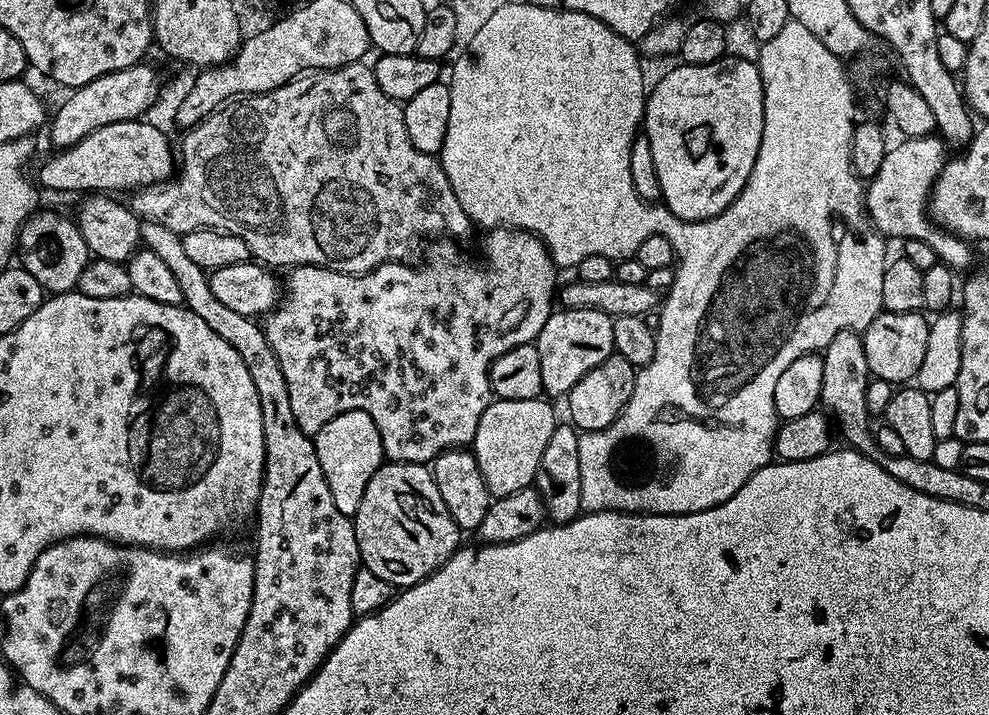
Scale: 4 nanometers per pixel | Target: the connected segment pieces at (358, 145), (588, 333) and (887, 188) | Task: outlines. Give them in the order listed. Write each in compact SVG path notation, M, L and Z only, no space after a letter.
M364 62L347 64L341 68L313 70L269 92L259 92L256 96L237 96L215 108L206 119L187 129L183 135L184 141L178 144L178 171L162 184L139 189L133 195L136 197L130 200L132 211L141 221L160 222L162 226L181 234L199 228L229 232L231 236L242 238L249 253L264 266L316 264L335 272L359 274L369 272L380 264L403 261L407 257L404 255L408 252L408 240L415 236L464 236L474 228L450 186L450 178L446 178L443 164L436 156L418 150L414 142L410 142L410 134L406 134L403 107L384 93L371 67Z
M560 308L548 317L534 343L542 361L542 386L549 397L567 397L568 391L590 374L594 366L602 366L615 353L612 321L613 317L602 314L602 310L573 308Z
M933 134L922 138L907 138L893 143L888 149L886 158L882 162L882 170L874 174L872 180L866 184L866 207L868 219L877 232L885 238L897 236L900 242L906 240L921 240L926 246L934 249L937 261L948 265L953 270L968 270L973 267L972 248L969 241L959 237L955 232L932 223L928 215L928 197L932 194L932 187L940 171L946 163L946 145L939 135Z

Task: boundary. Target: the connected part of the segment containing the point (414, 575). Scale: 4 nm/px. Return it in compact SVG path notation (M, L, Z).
M381 464L374 478L366 482L366 494L362 494L354 523L361 565L374 570L396 590L431 576L462 544L462 530L450 518L428 464Z

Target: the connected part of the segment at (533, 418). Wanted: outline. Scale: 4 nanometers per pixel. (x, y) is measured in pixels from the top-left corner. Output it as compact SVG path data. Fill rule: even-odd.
M544 398L534 400L493 399L478 422L470 451L476 456L478 470L486 478L486 486L494 498L509 496L523 488L533 487L538 474L538 462L546 451L546 442L558 423L556 412Z

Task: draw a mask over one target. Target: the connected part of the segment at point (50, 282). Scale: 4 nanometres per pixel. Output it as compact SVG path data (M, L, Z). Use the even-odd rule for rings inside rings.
M37 210L29 216L18 233L18 264L44 287L45 293L59 294L73 291L82 270L88 265L90 253L75 219L58 216L54 212Z

